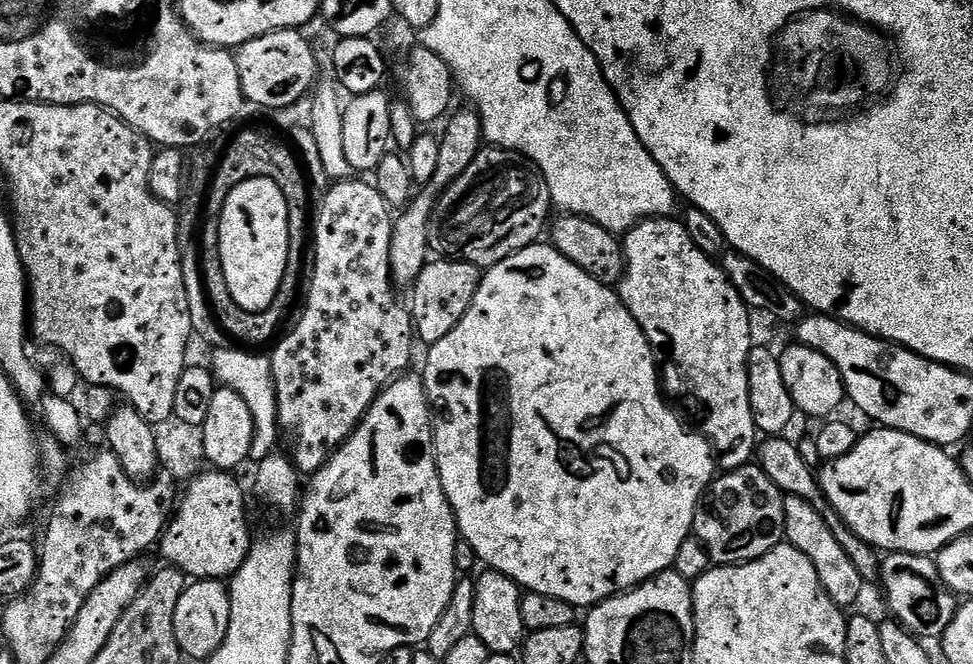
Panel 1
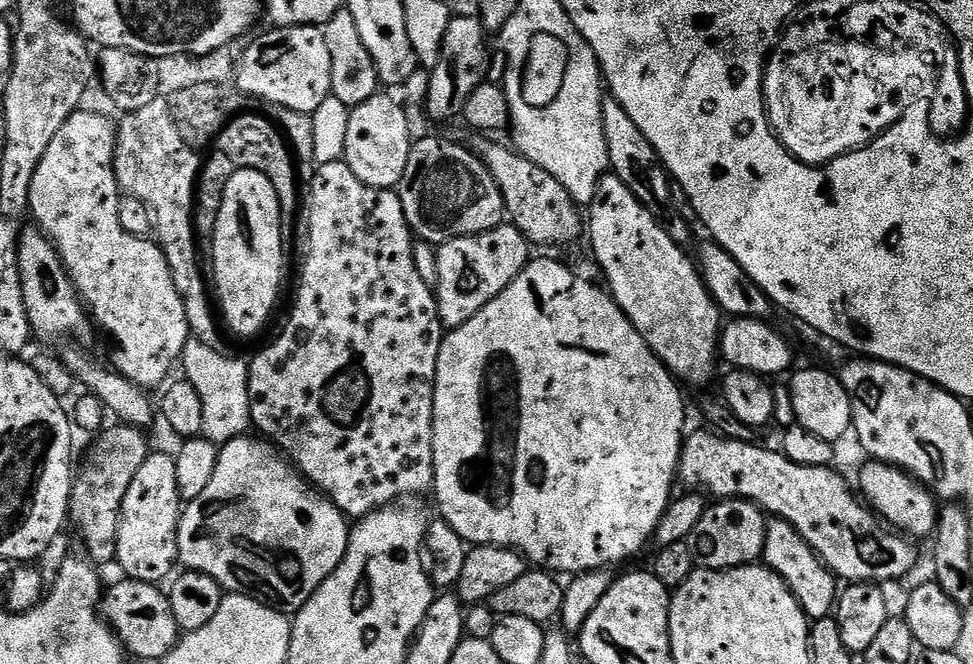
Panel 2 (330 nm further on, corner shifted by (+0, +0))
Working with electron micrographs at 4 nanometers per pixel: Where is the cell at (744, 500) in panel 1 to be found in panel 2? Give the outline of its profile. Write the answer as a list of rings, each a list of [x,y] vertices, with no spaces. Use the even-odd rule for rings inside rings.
[[[721,500],[713,505],[713,508],[712,505],[705,507],[686,539],[693,565],[723,570],[757,563],[764,555],[764,538],[768,529],[765,513],[749,500]]]

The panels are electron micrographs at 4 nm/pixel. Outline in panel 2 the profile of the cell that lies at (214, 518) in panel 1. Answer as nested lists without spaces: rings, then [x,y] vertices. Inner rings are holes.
[[[153,451],[142,462],[142,470],[134,474],[134,482],[130,482],[130,490],[126,490],[126,498],[120,504],[120,525],[116,535],[115,563],[125,577],[130,580],[141,580],[147,584],[159,585],[172,572],[172,567],[177,567],[178,553],[176,550],[176,531],[180,528],[180,514],[182,501],[178,494],[178,474],[176,461],[171,455],[164,452]]]

